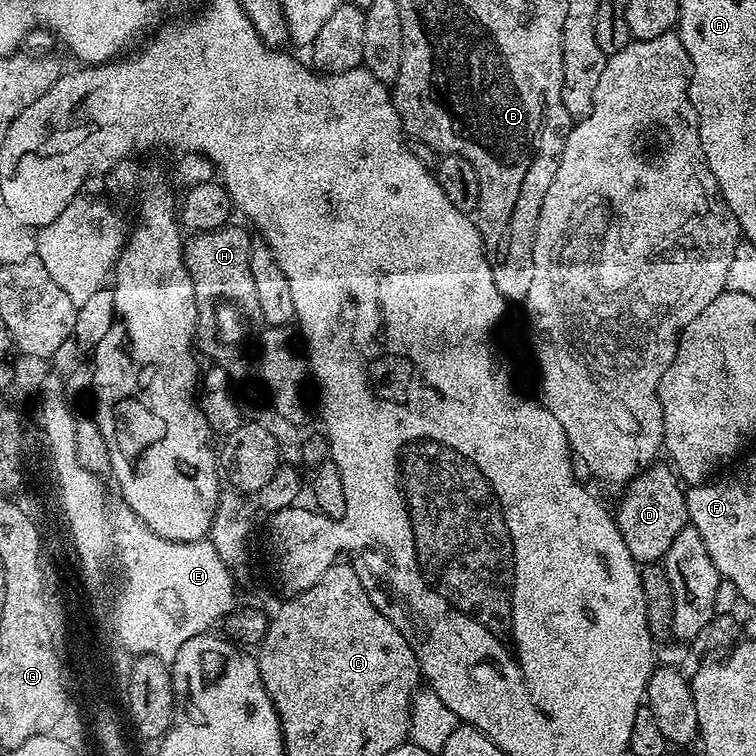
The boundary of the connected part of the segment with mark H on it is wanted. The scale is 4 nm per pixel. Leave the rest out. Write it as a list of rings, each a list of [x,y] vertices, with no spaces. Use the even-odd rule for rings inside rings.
[[[227,224],[218,230],[193,233],[185,239],[184,265],[194,284],[196,303],[201,306],[217,302],[232,303],[245,311],[258,309],[253,274],[250,271],[249,250],[253,239],[240,226]]]

